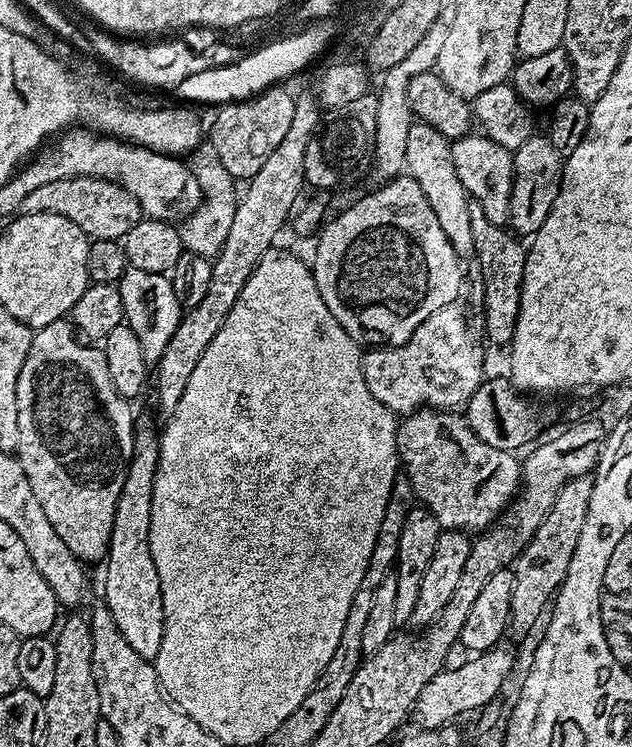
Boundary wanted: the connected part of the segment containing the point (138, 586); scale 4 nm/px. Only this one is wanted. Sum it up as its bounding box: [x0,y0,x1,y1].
[104,419,165,661]

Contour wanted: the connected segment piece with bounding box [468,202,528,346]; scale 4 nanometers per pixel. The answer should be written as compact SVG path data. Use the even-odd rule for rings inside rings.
M469 203L474 256L480 259L480 284L484 287L484 332L492 344L511 345L520 305L520 283L528 257L525 245L507 227L486 222L482 206Z

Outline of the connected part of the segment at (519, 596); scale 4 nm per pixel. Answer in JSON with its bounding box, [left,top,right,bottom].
[510,475,591,633]

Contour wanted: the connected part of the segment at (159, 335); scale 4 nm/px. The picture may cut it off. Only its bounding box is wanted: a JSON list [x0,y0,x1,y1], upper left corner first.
[118,268,184,366]

